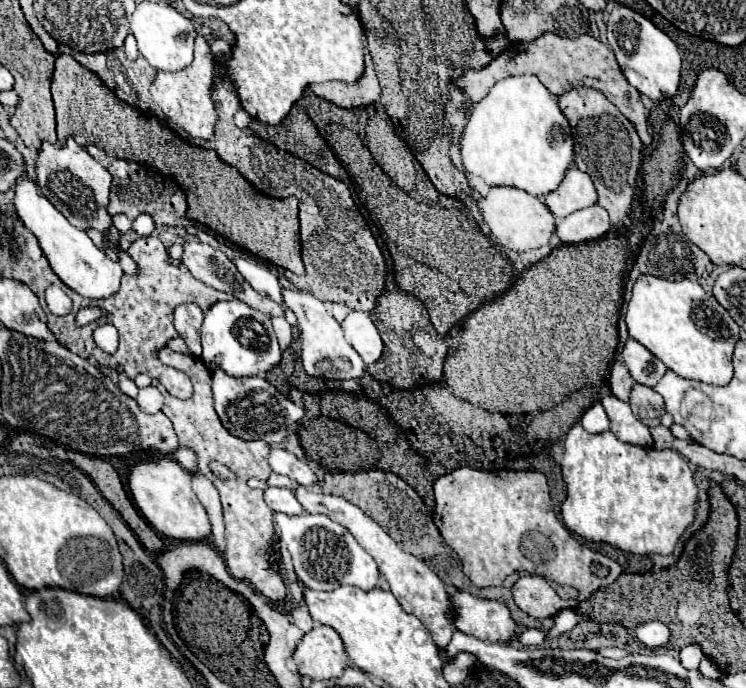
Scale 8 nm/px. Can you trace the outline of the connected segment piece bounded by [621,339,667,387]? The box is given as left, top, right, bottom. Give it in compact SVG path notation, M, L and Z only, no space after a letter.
M629 339L625 343L625 349L621 355L623 355L623 363L629 369L631 377L641 385L655 387L659 379L667 373L667 367L635 339Z

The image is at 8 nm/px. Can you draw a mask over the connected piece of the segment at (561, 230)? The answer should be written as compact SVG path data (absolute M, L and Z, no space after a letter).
M601 205L575 211L557 221L557 235L563 243L587 243L603 239L611 231L611 221Z

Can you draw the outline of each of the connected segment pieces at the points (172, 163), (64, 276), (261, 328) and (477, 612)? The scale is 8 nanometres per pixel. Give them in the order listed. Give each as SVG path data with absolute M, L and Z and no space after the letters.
M71 55L57 57L51 95L57 113L57 137L61 145L73 137L81 147L87 147L87 143L97 145L109 157L145 163L163 175L173 175L173 179L187 191L189 219L201 221L233 245L247 249L277 267L289 269L297 275L305 273L299 241L299 209L295 197L281 201L255 191L253 185L245 181L235 167L219 161L215 151L191 147L189 143L177 139L173 131L165 129L163 121L157 117L147 119L141 115L141 111L119 101L95 73L87 71Z
M19 177L17 185L13 187L15 191L15 207L19 219L25 223L27 229L33 231L37 237L45 257L49 259L51 269L55 275L73 291L77 291L83 297L91 299L107 299L119 291L119 283L123 277L123 269L117 261L109 259L103 251L95 247L95 243L87 237L85 231L75 229L37 189L35 183L29 181L29 177Z
M239 299L219 301L207 313L201 329L203 363L215 363L231 377L255 377L271 371L281 361L281 347L271 327L271 319Z
M469 591L451 595L451 603L457 611L455 627L459 631L491 643L511 643L519 637L519 625L511 619L507 605L475 597Z

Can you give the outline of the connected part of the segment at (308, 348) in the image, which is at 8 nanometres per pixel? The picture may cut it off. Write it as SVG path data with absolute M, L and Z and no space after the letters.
M283 289L283 303L289 307L299 321L301 347L303 347L303 367L309 377L323 379L359 379L365 373L365 363L359 353L345 341L341 325L329 315L325 303L315 295L301 289Z

